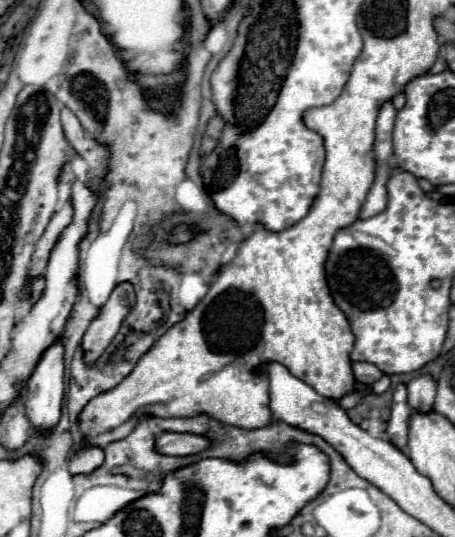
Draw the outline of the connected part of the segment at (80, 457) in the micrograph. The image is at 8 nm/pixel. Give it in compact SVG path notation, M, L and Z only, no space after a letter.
M80 448L70 456L70 474L78 476L78 474L90 474L94 472L98 466L102 466L104 462L104 452L102 448Z

